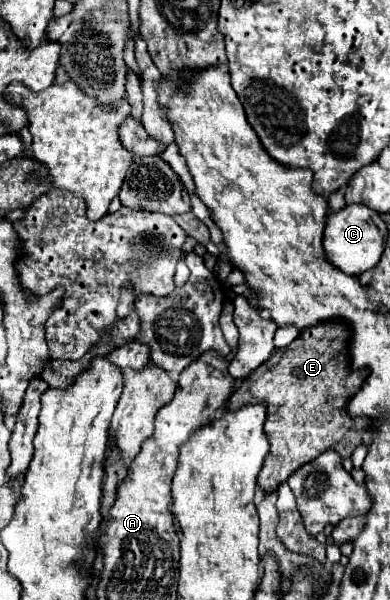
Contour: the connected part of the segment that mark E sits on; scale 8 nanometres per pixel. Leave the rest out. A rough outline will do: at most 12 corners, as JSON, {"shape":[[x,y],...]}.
{"shape":[[339,321],[305,329],[243,379],[227,411],[261,403],[271,449],[257,487],[277,491],[371,429],[345,413]]}

